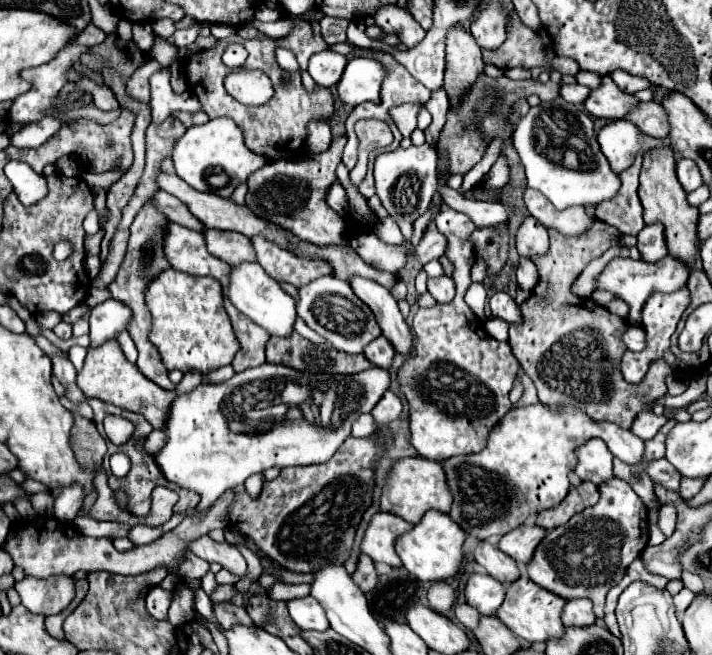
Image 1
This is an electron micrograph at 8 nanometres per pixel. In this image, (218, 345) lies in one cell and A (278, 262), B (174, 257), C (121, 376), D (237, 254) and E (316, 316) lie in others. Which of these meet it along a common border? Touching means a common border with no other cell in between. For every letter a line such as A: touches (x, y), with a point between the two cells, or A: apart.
A: apart
B: touches (198, 275)
C: touches (195, 370)
D: apart
E: apart

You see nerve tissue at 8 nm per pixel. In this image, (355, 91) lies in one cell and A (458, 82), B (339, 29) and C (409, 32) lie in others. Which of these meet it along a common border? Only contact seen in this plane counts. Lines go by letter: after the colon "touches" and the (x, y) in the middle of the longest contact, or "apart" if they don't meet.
A: apart
B: apart
C: apart

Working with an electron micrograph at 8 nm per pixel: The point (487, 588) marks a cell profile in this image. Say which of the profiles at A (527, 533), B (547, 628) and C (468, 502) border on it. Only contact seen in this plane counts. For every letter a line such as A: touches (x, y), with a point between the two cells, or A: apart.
A: apart
B: touches (503, 600)
C: apart

